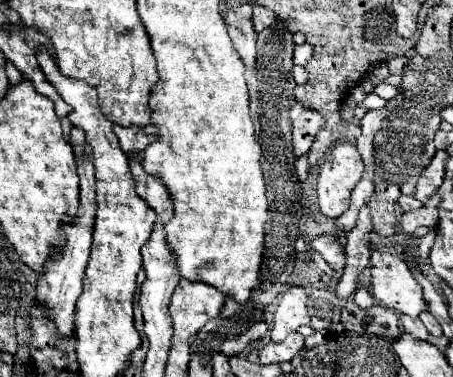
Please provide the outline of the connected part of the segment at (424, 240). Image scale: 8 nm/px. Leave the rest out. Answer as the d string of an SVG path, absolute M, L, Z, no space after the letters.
M432 228L432 230L427 233L427 236L421 237L421 240L419 240L419 256L423 258L423 260L427 260L429 258L429 250L431 250L431 246L433 246L435 241L436 232Z

